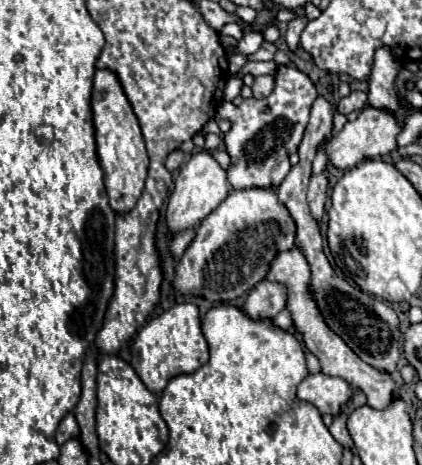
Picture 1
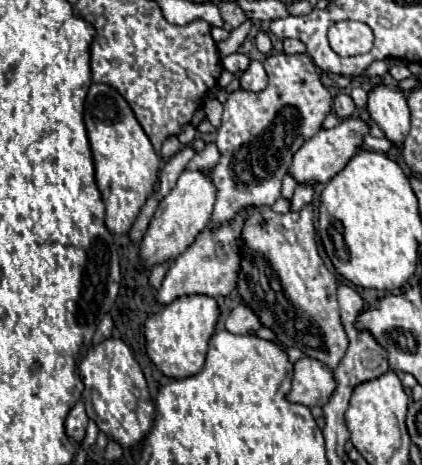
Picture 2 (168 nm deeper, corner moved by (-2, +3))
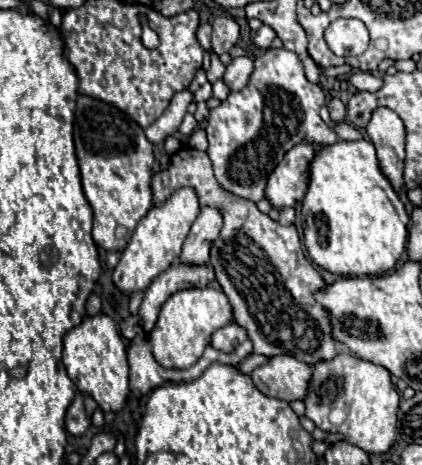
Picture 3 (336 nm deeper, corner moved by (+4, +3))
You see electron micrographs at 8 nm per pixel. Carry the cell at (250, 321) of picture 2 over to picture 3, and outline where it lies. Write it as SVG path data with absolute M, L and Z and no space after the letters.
M232 322L232 324L222 326L222 328L218 328L218 330L214 332L214 336L212 336L212 346L218 348L218 350L222 350L222 352L232 352L232 350L234 350L240 342L244 342L246 338L248 338L246 330L244 330L240 324Z

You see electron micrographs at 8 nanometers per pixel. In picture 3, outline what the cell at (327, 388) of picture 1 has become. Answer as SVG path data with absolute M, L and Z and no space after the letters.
M274 356L252 372L256 388L276 400L304 400L308 396L312 368L294 356Z

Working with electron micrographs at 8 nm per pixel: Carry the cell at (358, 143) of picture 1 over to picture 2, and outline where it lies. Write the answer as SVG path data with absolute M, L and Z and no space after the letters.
M360 118L342 120L336 128L330 128L330 130L322 128L316 136L312 136L310 140L306 140L306 144L302 144L302 148L294 154L292 166L290 166L290 176L298 184L312 184L312 186L326 184L360 150L364 134L368 134L368 124L364 120L360 120Z

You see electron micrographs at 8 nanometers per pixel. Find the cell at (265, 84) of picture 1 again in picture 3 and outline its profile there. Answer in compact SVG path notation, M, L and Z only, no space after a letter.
M240 56L240 58L234 58L230 66L226 66L226 74L222 78L230 90L238 92L248 86L252 72L254 72L254 60L248 56Z

